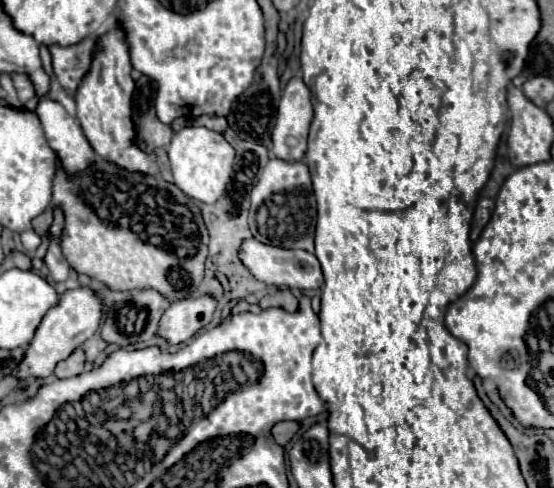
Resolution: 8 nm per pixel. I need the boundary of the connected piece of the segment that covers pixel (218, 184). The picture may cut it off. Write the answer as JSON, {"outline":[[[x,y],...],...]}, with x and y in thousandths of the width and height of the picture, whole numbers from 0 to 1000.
{"outline":[[[336,258],[314,275],[303,299],[307,344],[314,357],[314,377],[343,406],[386,418],[408,389],[412,373],[419,369],[419,332],[422,332],[422,303],[408,291],[408,283],[386,266],[361,262],[361,258]]]}

